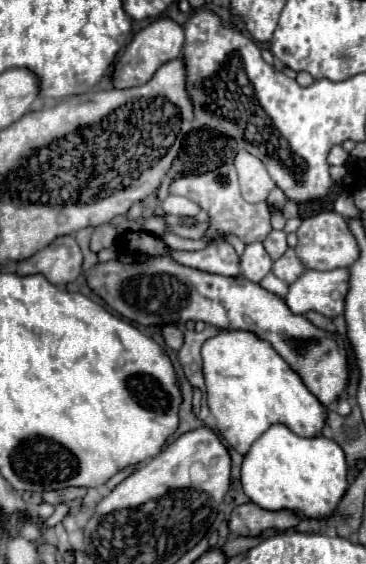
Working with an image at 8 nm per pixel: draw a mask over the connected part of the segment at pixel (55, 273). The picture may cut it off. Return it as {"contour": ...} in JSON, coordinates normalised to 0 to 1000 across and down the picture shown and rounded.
{"contour":[[[161,418],[96,454],[46,468],[52,489],[117,486],[145,507],[178,507],[221,486],[227,450],[199,418]]]}

